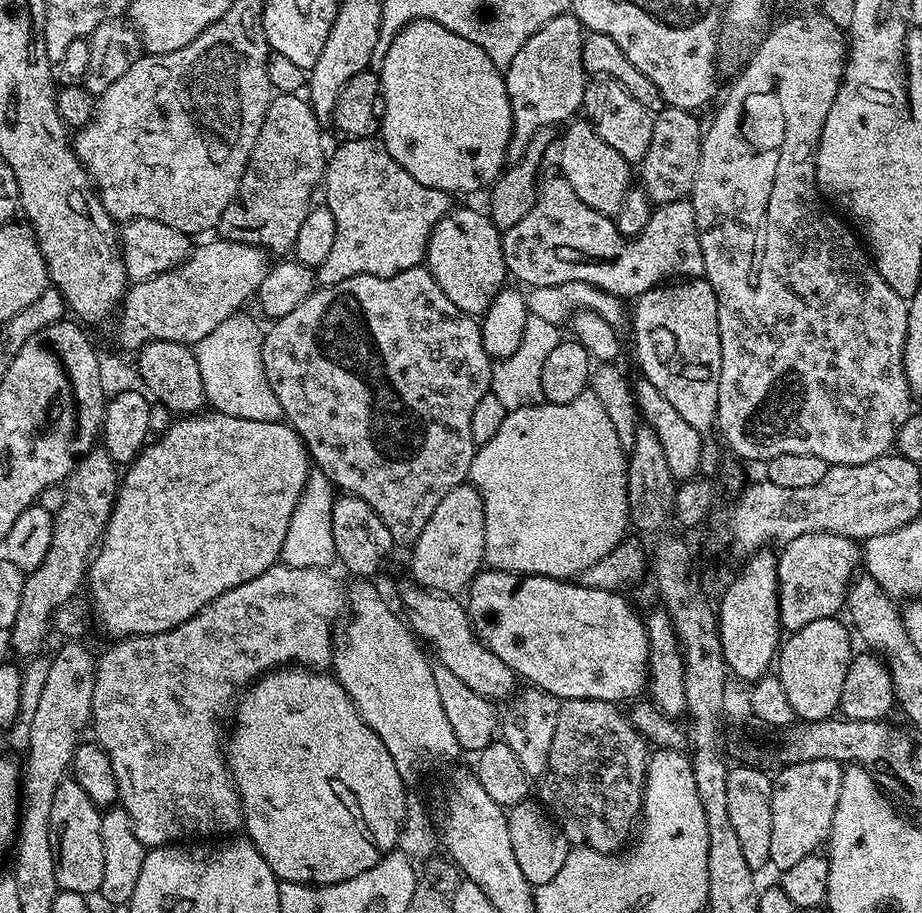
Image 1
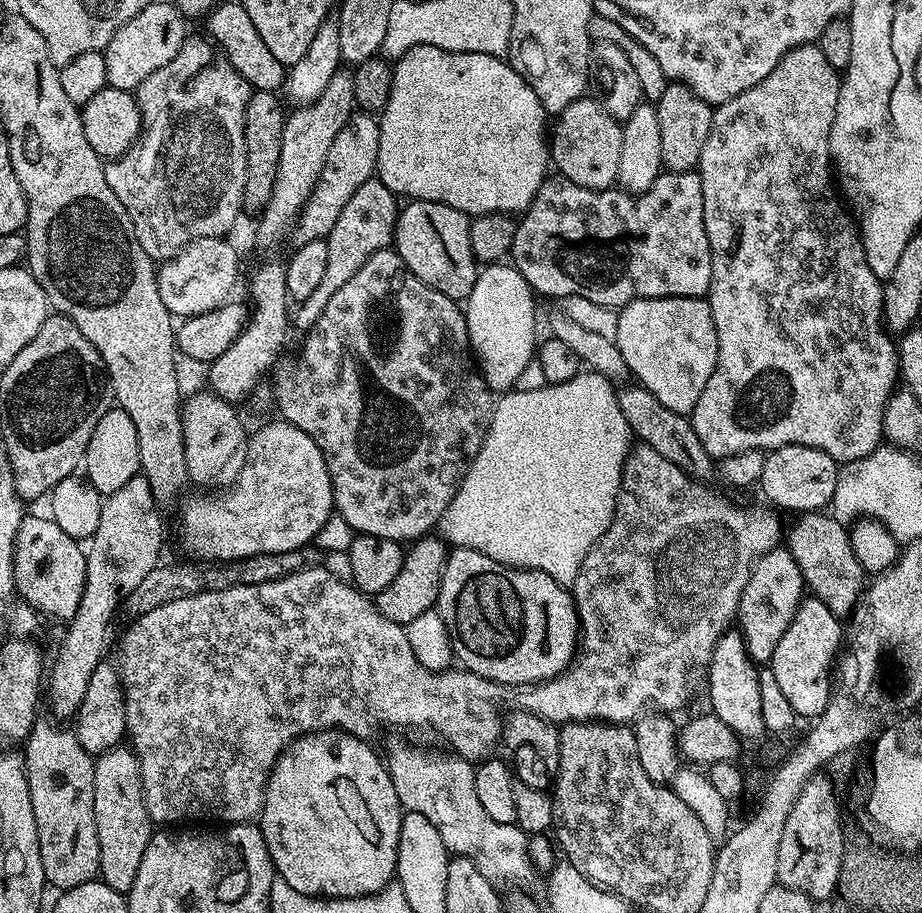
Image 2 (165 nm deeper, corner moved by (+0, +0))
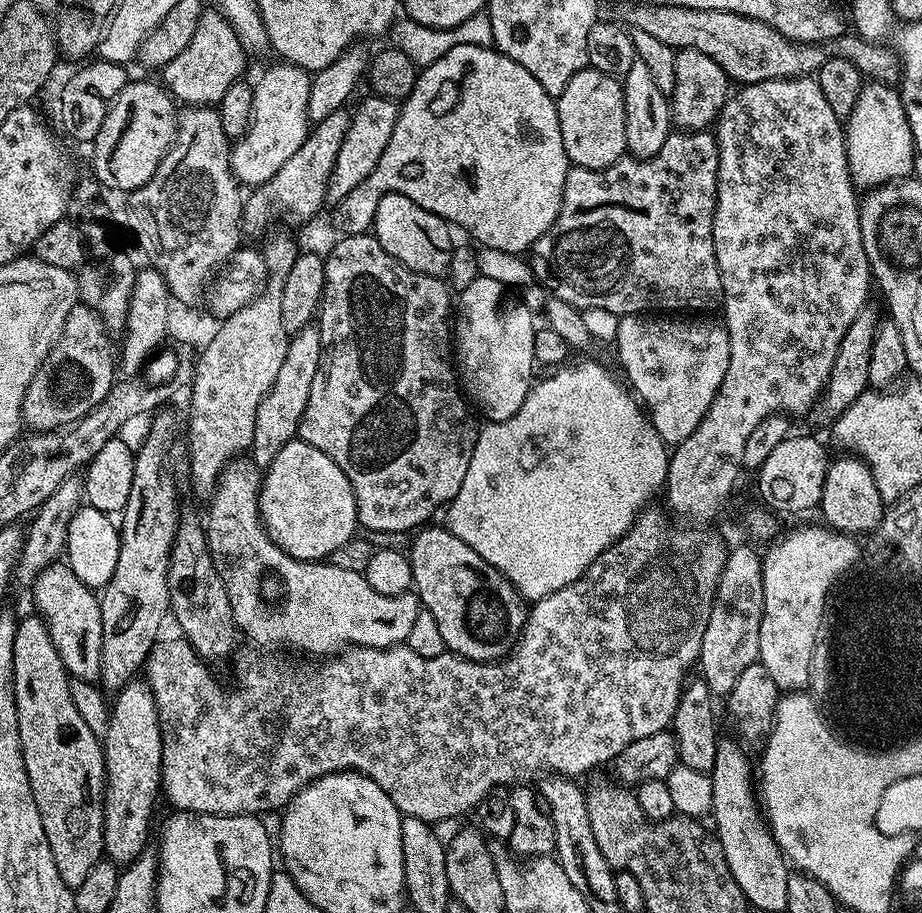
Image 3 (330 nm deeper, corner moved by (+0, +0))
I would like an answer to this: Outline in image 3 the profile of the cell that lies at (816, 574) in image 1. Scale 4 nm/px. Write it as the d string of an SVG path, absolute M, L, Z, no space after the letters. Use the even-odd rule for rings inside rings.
M740 544L729 551L706 622L706 634L702 636L698 672L716 698L729 696L734 690L734 682L738 682L738 674L760 658L760 627L764 609L763 565L761 553L756 553L751 548L753 545L748 544Z

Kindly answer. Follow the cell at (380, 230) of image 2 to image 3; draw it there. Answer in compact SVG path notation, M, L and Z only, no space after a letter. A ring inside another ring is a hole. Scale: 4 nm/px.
M315 323L308 324L291 335L286 346L286 358L274 377L274 386L266 394L266 398L262 398L262 406L258 406L258 414L254 418L250 458L261 470L266 470L270 462L278 458L278 450L282 450L282 446L297 439L306 401L310 399L310 385L314 383L314 374L318 374L318 362L321 358L322 338Z

